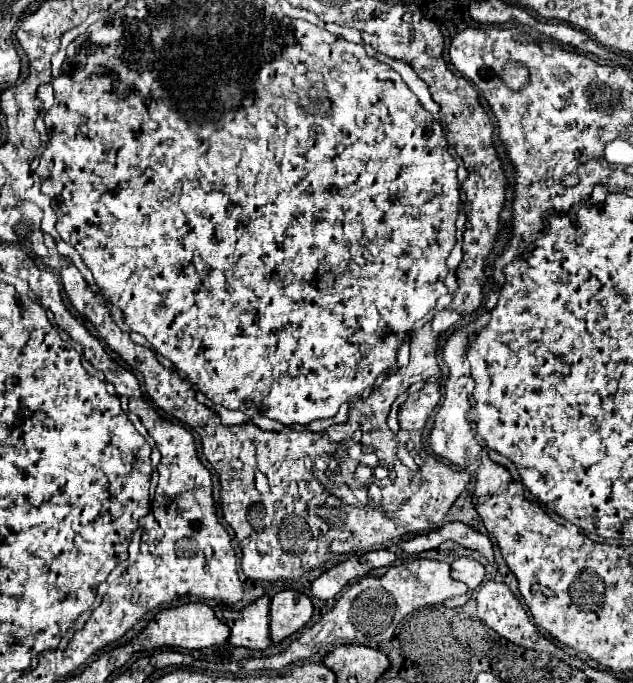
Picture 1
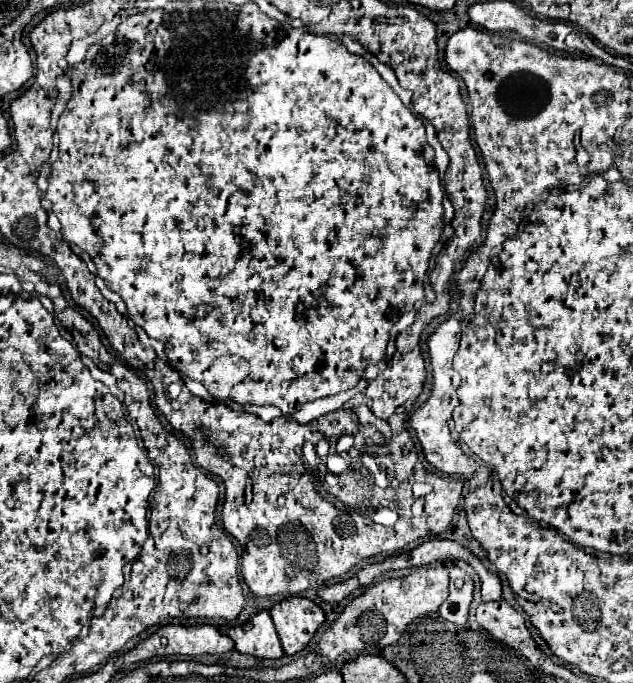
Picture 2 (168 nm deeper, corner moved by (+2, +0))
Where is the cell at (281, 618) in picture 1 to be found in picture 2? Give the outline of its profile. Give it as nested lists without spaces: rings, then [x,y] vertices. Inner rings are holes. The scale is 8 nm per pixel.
[[[290,597],[276,603],[270,609],[270,615],[286,655],[302,651],[312,641],[318,627],[326,621],[324,611],[304,597]]]

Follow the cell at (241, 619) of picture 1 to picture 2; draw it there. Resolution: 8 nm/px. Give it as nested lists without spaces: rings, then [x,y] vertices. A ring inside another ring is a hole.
[[[268,611],[256,613],[248,623],[236,627],[220,627],[236,643],[236,651],[258,659],[280,659],[284,655],[278,633]]]

